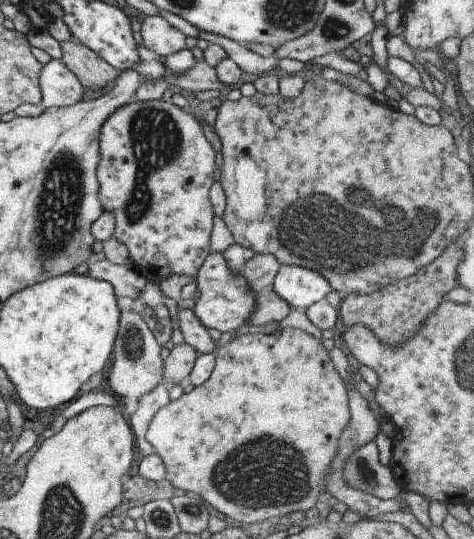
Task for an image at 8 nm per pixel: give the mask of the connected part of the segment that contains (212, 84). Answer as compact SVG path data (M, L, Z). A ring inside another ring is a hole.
M204 62L196 63L193 68L178 76L171 75L165 66L164 69L166 70L165 80L168 86L179 87L191 92L191 94L195 94L197 91L215 90L221 93L229 90L228 86L215 73L214 68Z

